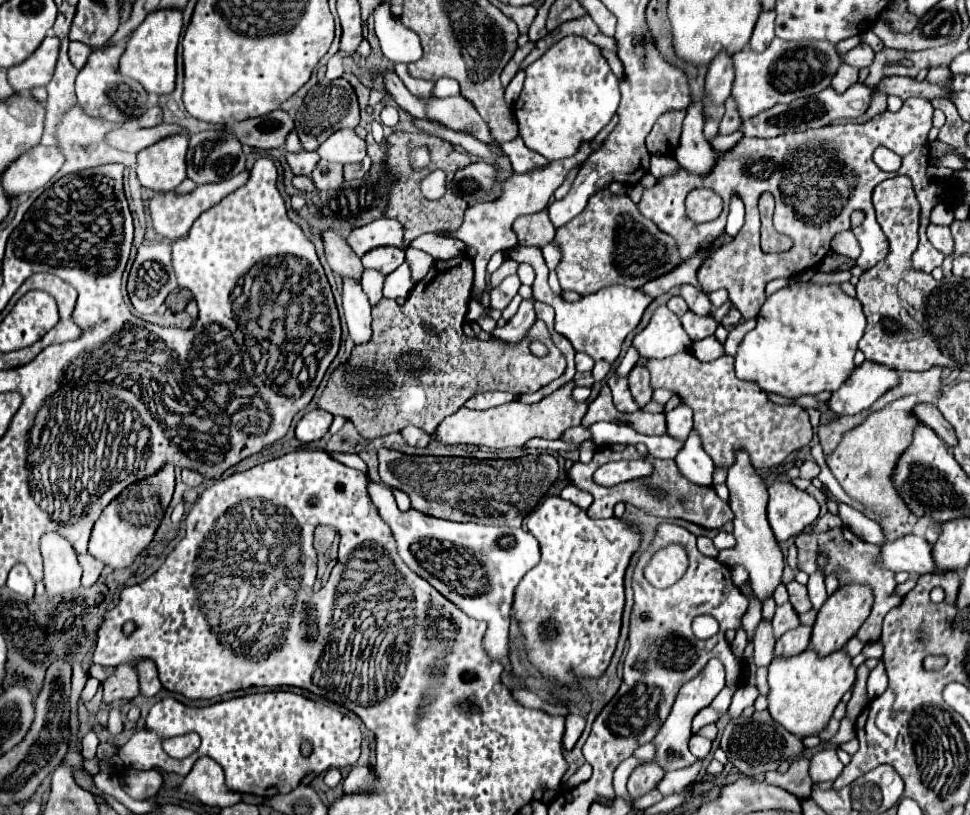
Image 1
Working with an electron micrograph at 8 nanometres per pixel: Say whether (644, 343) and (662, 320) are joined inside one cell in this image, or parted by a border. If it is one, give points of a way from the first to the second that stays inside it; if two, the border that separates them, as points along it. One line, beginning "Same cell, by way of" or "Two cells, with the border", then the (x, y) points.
Same cell, by way of (657, 333)

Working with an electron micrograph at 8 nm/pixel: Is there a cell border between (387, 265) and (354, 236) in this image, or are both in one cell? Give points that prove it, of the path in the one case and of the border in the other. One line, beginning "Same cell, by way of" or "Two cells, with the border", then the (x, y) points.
Two cells, with the border (361, 258), (367, 251), (377, 247), (393, 246), (405, 250)

